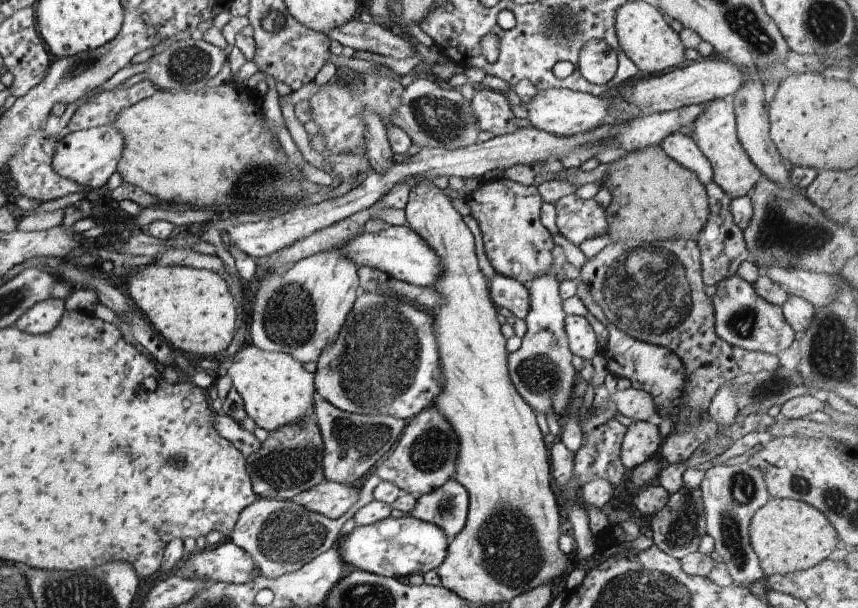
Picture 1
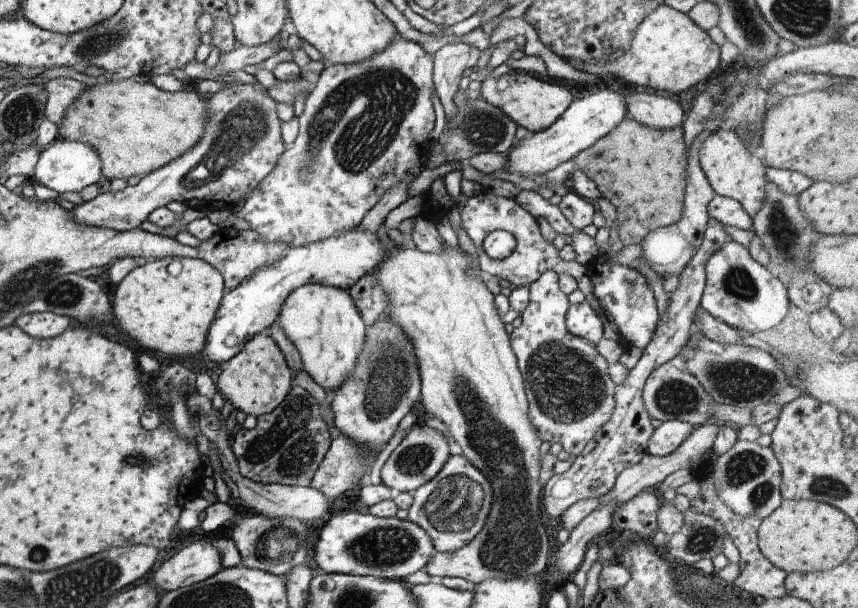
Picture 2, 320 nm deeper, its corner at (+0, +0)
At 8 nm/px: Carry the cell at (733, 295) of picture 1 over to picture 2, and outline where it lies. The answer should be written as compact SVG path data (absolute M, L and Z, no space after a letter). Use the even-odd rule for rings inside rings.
M729 238L708 257L704 268L707 281L700 306L714 318L747 334L770 330L784 320L789 306L786 286L752 258L748 247Z

